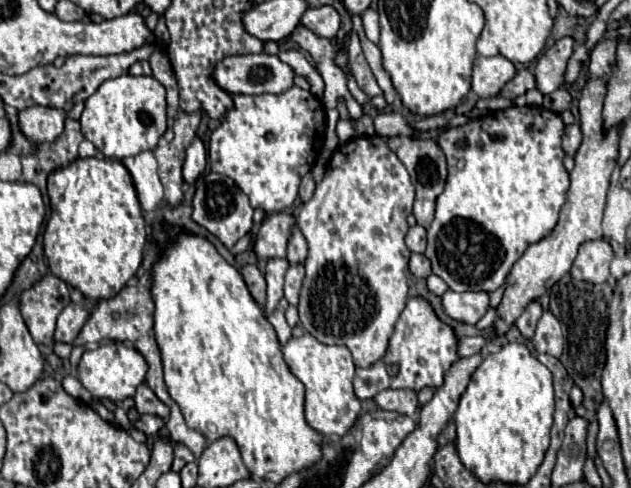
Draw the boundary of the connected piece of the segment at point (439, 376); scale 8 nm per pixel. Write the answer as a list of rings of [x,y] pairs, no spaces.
[[[413,297],[407,301],[395,331],[389,341],[389,349],[381,361],[367,369],[357,369],[353,387],[357,399],[373,399],[377,393],[385,389],[415,389],[421,391],[423,387],[439,387],[447,369],[457,361],[457,337],[451,327],[441,323],[433,313],[433,307],[421,299]]]

